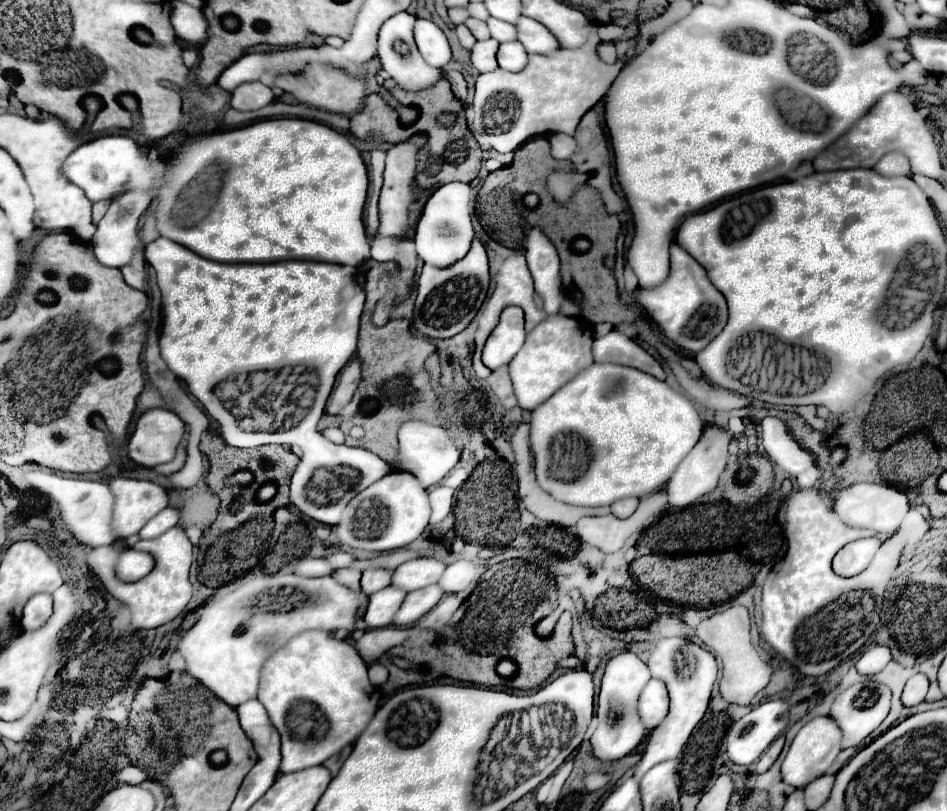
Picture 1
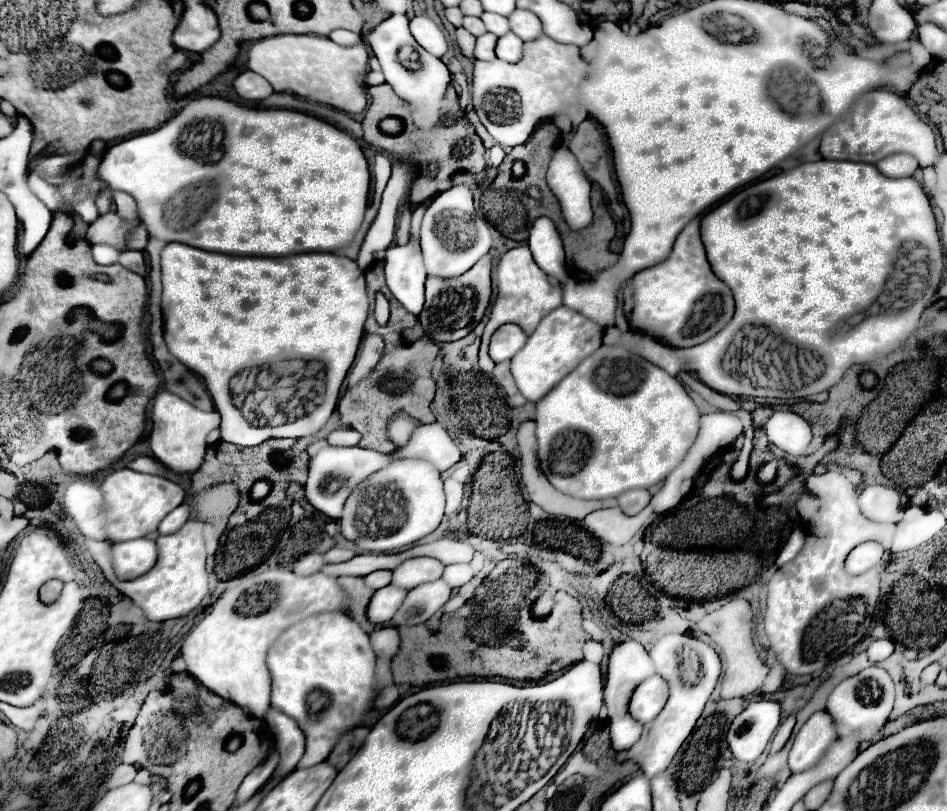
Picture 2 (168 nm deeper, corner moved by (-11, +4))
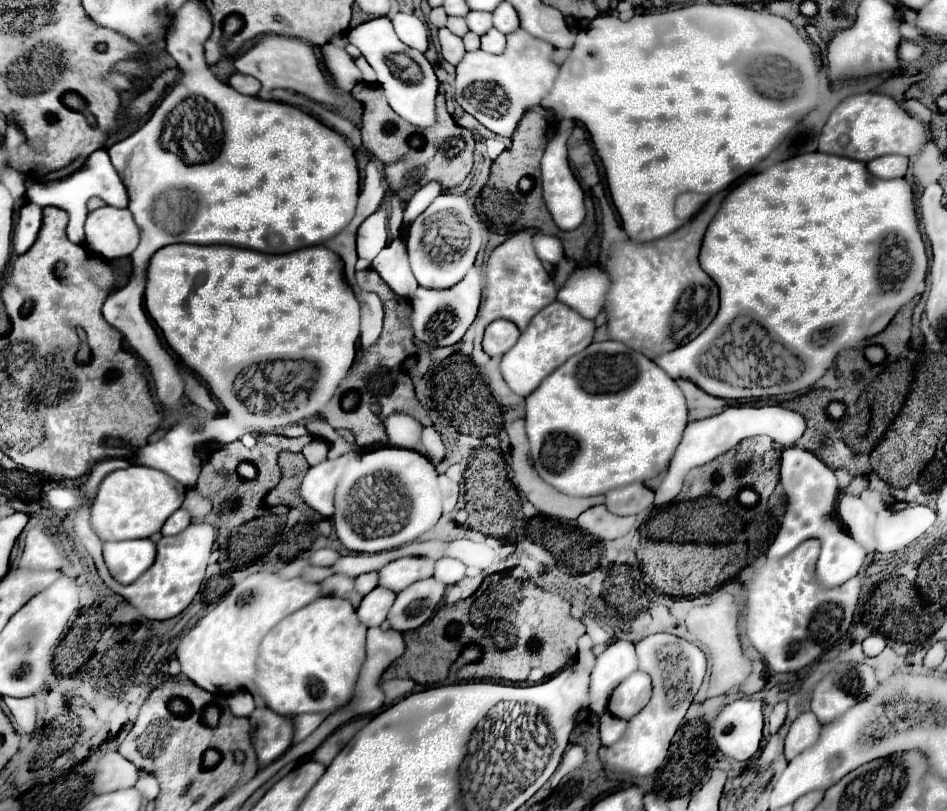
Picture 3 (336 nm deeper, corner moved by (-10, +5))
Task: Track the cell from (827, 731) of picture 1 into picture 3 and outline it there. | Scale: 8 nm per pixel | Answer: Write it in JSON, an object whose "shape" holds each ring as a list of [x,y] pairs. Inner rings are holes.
{"shape":[[[813,713],[799,715],[785,739],[785,757],[787,761],[795,759],[801,751],[809,749],[813,743],[817,743],[817,735],[821,733],[821,723]]]}

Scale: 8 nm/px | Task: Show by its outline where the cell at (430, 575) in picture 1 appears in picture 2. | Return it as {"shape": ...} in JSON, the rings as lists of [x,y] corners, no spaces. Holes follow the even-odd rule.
{"shape":[[[408,558],[392,570],[392,584],[404,590],[416,588],[418,584],[438,580],[444,564],[436,558]]]}

